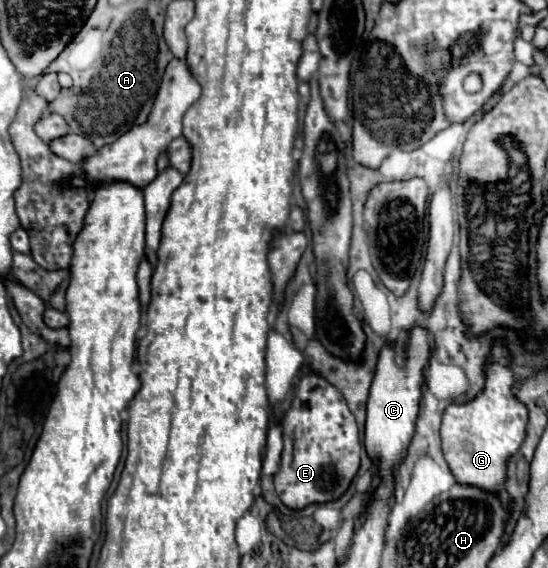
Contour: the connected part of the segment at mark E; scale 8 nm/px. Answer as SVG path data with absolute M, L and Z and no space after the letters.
M305 374L295 398L281 422L283 428L283 464L275 474L275 490L281 502L293 510L307 504L337 500L351 484L359 470L359 428L355 416L347 408L343 394L325 378Z

